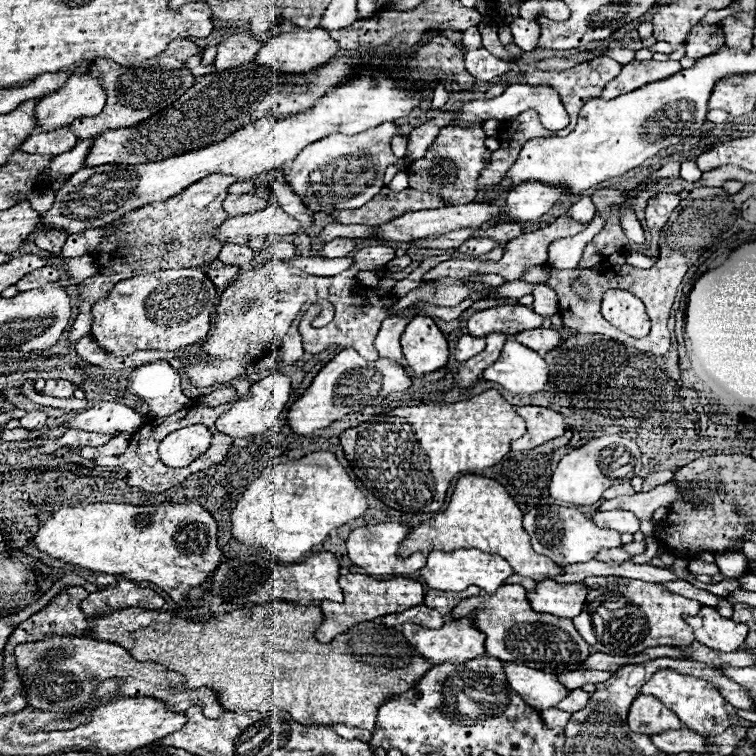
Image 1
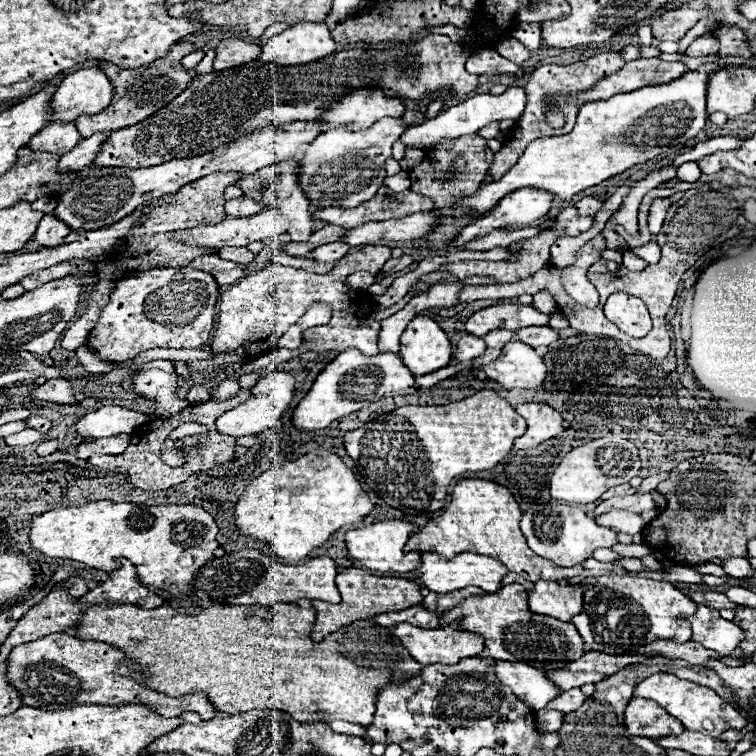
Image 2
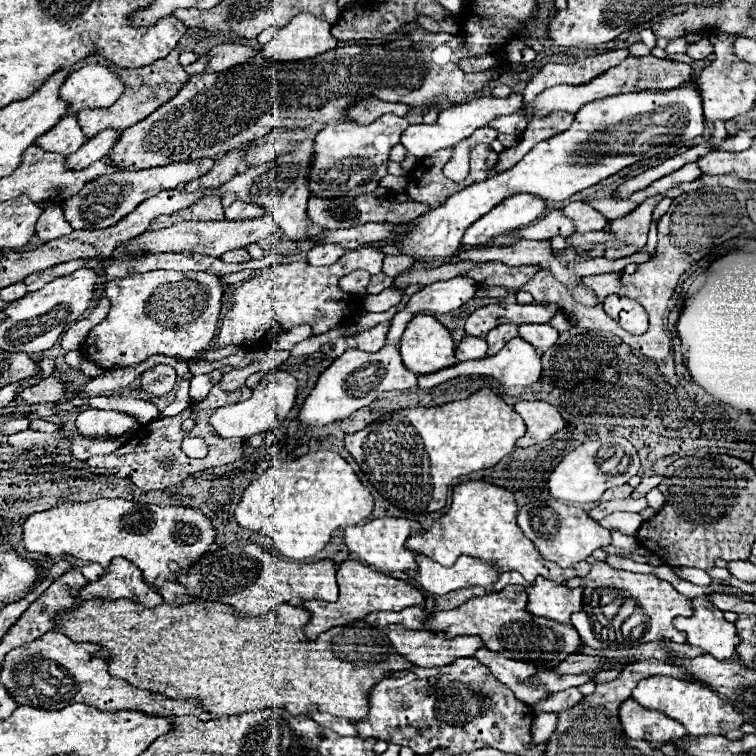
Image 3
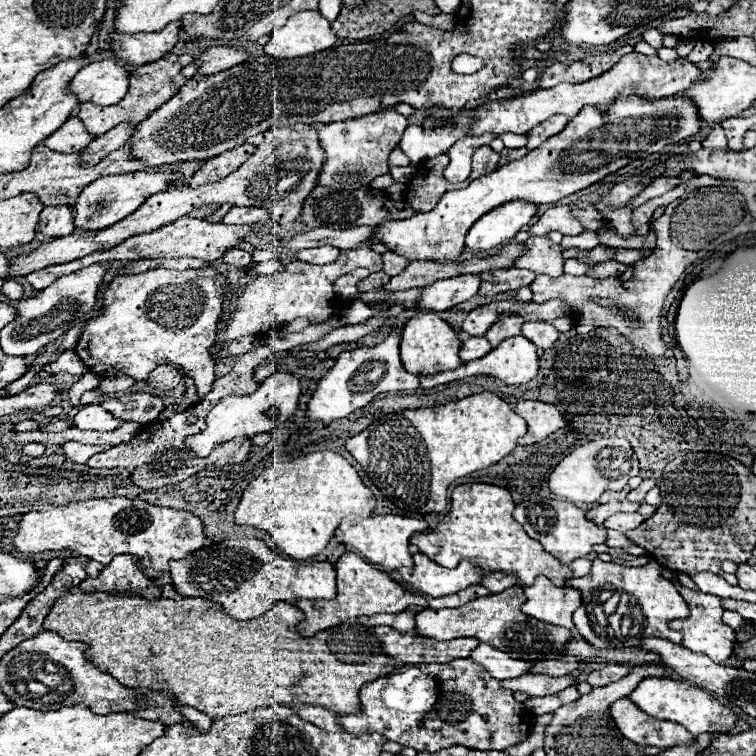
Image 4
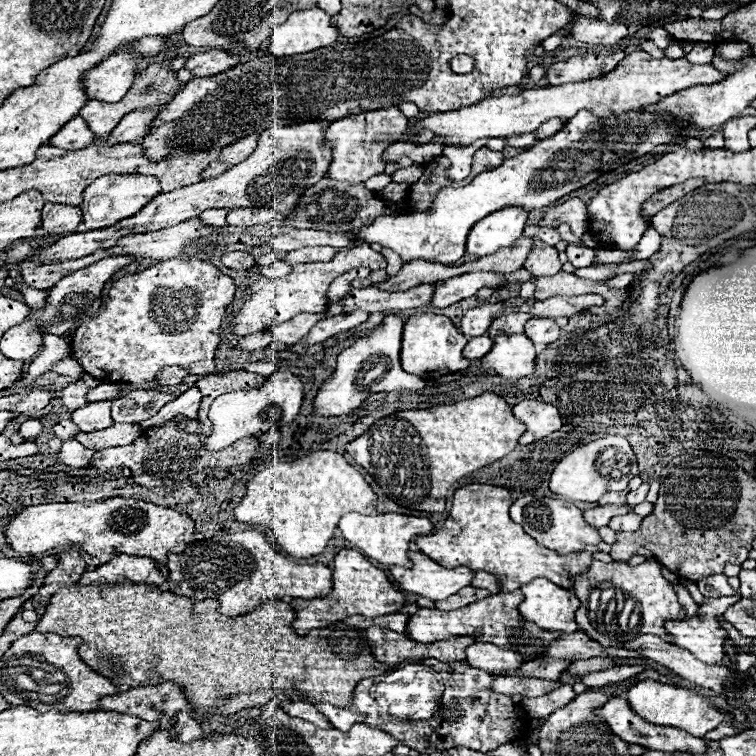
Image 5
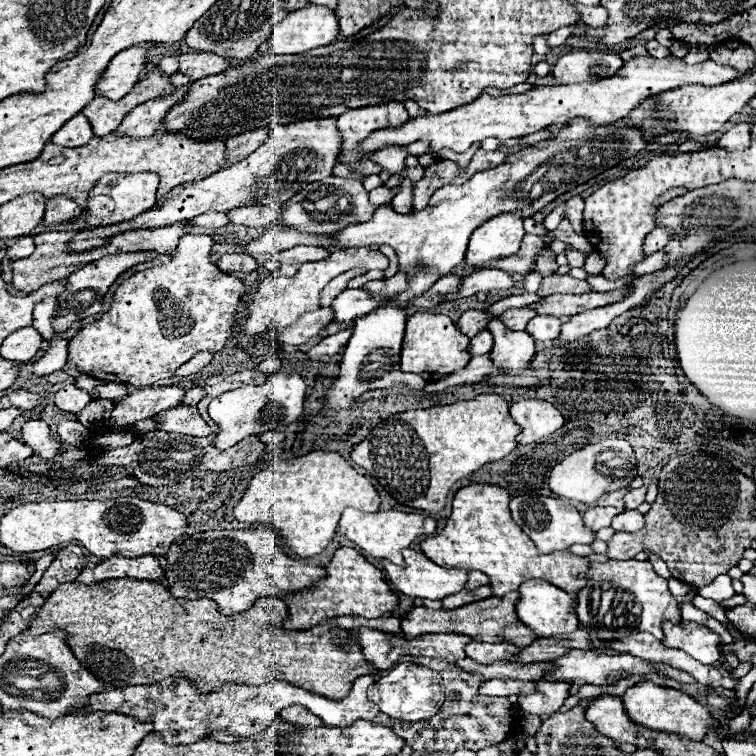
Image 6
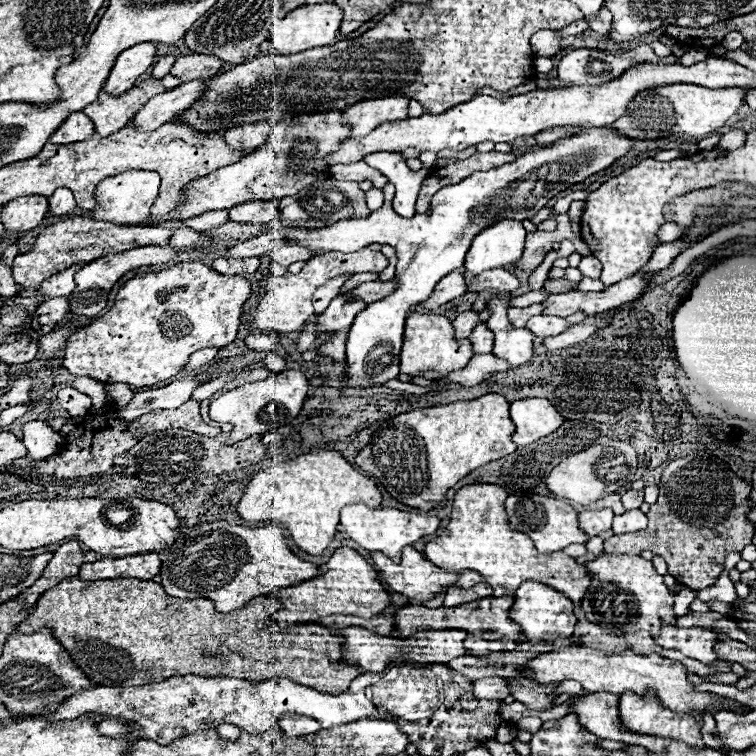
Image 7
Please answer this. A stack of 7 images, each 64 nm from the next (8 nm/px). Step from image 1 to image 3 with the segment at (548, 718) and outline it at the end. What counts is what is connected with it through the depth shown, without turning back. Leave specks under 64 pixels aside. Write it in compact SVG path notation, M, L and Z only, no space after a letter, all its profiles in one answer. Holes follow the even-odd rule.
M536 712L534 726L532 726L532 744L542 744L550 738L550 734L556 730L558 714L552 712Z

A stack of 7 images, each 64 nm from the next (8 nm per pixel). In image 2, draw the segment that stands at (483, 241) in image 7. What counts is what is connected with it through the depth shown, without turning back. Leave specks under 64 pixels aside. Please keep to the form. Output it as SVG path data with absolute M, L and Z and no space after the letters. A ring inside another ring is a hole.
M540 188L514 190L512 194L504 196L500 200L500 204L488 216L476 220L470 226L464 226L460 230L460 234L454 238L452 246L460 248L466 242L470 242L474 238L482 238L498 228L510 228L514 224L536 222L550 210L554 198L556 198L554 194L540 190Z

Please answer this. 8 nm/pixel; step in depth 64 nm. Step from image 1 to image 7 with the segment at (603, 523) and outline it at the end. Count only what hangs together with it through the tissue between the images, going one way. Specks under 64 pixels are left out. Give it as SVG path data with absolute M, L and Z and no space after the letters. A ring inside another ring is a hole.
M626 510L624 514L614 518L614 534L628 534L628 532L638 532L644 530L648 524L648 518L640 510Z

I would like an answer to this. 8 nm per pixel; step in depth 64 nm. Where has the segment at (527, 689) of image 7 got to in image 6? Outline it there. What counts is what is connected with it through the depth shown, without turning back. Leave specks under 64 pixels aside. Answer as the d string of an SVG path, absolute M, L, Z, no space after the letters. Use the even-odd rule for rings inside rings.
M542 680L536 694L518 698L518 706L526 714L538 714L538 716L546 714L546 716L550 716L552 712L560 710L568 698L570 698L570 684L568 682Z

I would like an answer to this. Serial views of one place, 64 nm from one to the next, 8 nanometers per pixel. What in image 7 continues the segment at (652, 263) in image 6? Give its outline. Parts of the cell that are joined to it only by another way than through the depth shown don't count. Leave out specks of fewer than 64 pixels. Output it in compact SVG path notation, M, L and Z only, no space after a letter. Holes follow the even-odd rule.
M676 240L676 242L670 242L670 244L664 244L664 246L658 246L654 250L654 256L650 258L648 264L644 264L638 272L660 272L664 270L666 266L672 264L672 260L678 256L682 248L682 240Z

